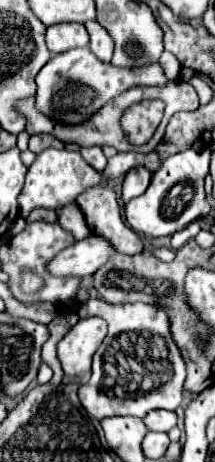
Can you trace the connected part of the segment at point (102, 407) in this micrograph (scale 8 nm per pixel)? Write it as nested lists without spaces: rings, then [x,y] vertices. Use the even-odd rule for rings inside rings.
[[[90,299],[88,303],[80,305],[80,317],[102,317],[108,323],[108,333],[100,347],[94,353],[94,365],[92,365],[92,377],[86,385],[78,389],[78,397],[82,401],[82,407],[96,419],[112,417],[112,415],[134,415],[134,417],[146,417],[152,409],[168,409],[176,411],[182,403],[184,393],[184,379],[186,379],[186,367],[182,361],[182,355],[178,353],[178,347],[174,345],[168,329],[168,317],[162,313],[162,309],[156,309],[156,305],[148,303],[126,303],[126,305],[110,305],[102,299]]]

